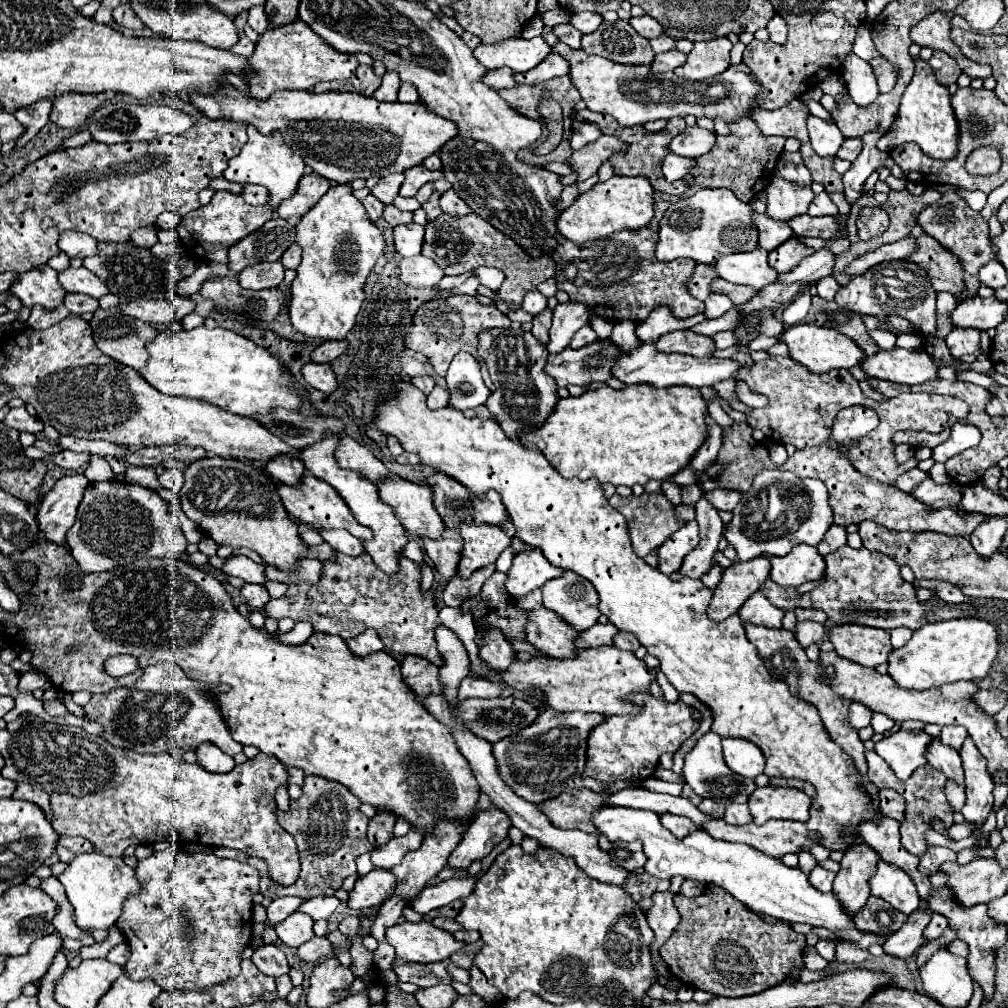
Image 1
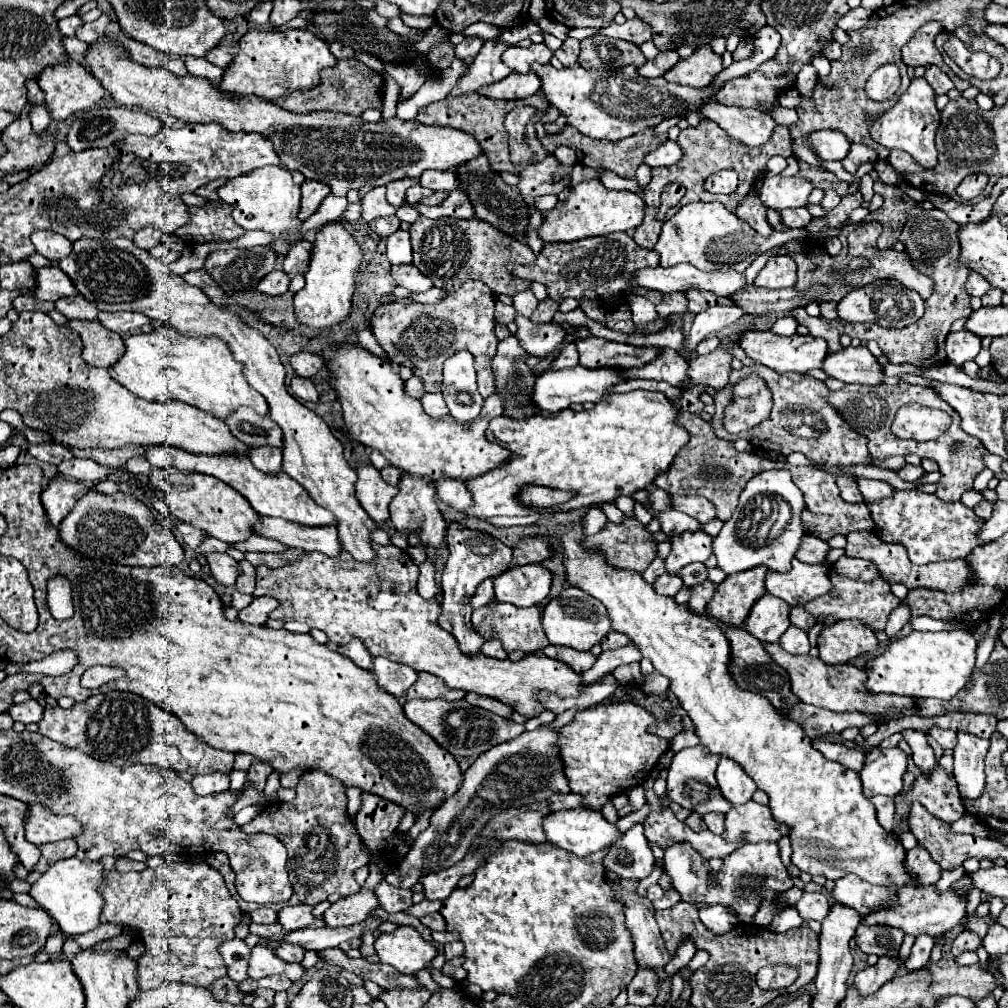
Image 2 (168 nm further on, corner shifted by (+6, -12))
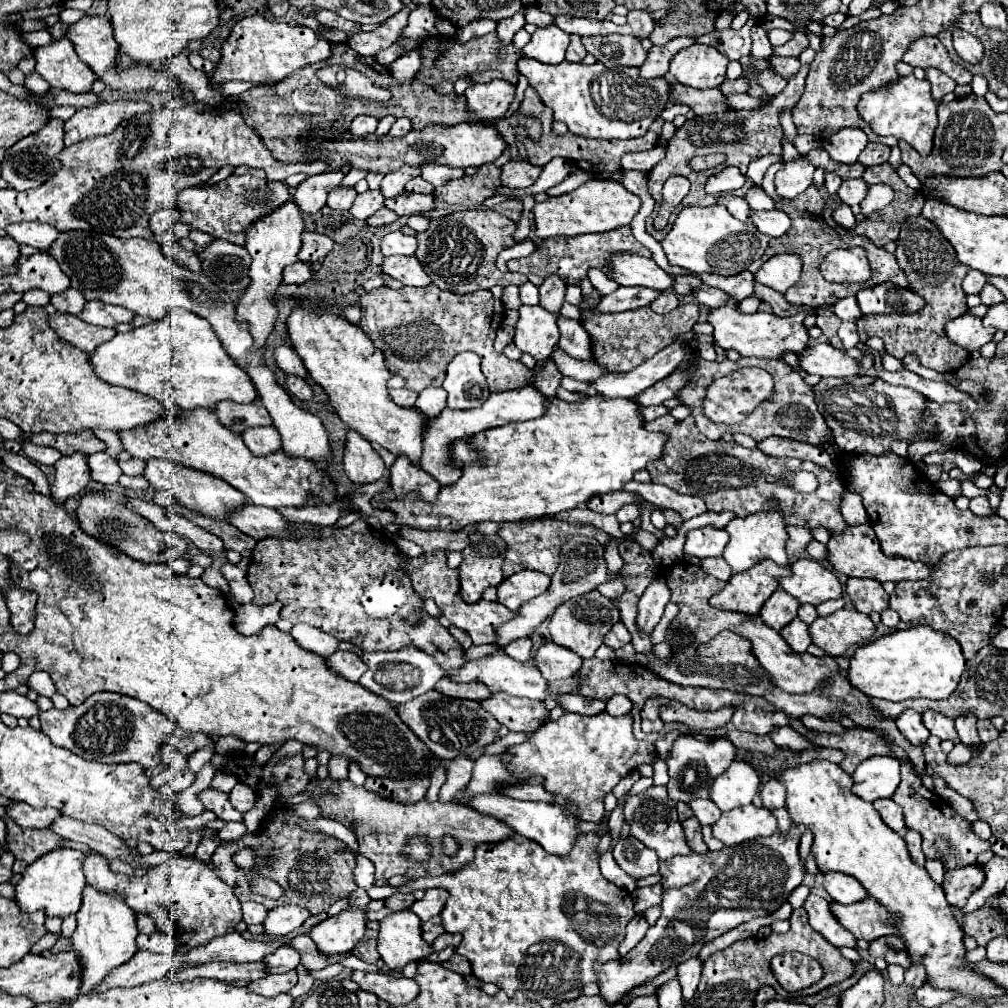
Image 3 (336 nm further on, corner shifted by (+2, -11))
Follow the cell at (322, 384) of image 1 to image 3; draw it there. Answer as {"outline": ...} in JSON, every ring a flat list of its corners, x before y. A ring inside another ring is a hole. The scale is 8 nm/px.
{"outline":[[287,377,285,381,285,387,291,395,295,395,299,401,309,401,313,397,313,391,309,387,309,383,301,377]]}

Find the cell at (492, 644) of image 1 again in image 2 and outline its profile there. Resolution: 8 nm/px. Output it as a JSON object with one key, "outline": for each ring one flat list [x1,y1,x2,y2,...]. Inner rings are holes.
{"outline":[[475,534,479,538,447,538,447,546,449,546,449,560,447,566,443,570,443,604,441,604,441,616,439,616,439,624,443,630,451,632,457,642,459,648,469,654,481,654,481,648,485,644,485,638,475,632,473,624,471,624,471,606,469,606,469,598,473,596,475,588,485,580,485,578,495,578,501,572,505,572,511,566,513,560,513,550,509,546,505,546,503,542,499,542,497,538,491,536,483,536,483,534]]}

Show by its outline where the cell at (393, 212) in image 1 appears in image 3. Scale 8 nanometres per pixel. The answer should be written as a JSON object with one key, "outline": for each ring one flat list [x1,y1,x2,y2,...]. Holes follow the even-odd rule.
{"outline":[[383,207,383,209,379,209,375,215,371,215,371,217,367,219,367,223,369,223,369,225,373,225,373,227,379,227,379,225,393,223,395,219,397,219,397,215,395,215,393,211,389,211,387,207]]}

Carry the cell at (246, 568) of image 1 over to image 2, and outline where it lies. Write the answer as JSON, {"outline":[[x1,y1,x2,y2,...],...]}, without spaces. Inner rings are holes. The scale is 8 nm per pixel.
{"outline":[[207,554,207,564,211,568,211,576,223,586,235,586,239,572,237,560,227,554]]}

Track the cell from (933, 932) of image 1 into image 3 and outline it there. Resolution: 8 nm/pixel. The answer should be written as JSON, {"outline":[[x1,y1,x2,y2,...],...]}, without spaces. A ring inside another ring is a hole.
{"outline":[[911,965,911,969,905,971,905,983,911,985,913,989,921,987,925,983,925,975,923,975,923,967,919,965]]}

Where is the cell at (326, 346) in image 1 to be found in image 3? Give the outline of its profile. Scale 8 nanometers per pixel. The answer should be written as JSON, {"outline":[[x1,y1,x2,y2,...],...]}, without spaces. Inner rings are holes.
{"outline":[[289,345,277,347,273,355,275,355,275,363,277,363,277,367,279,367,283,373,287,373,287,375,295,375,295,377,301,377,301,379,309,379,307,369,303,367,299,355,295,355,295,351,293,351]]}

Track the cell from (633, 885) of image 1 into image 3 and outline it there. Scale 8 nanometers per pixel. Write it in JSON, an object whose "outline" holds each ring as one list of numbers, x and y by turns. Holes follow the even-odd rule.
{"outline":[[657,883,653,887,639,887,635,893,633,893,633,901,635,901,635,911,637,913,645,913,649,907,653,905,659,905,661,903,661,891,663,887]]}

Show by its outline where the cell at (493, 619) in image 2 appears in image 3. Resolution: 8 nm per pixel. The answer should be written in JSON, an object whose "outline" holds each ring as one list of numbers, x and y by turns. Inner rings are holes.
{"outline":[[447,551,421,553,415,559,407,559,407,563,401,569,409,575,415,593,423,599,435,599,435,603,443,611,443,615,455,627,459,627,471,635,473,645,493,643,495,641,495,627,499,627,499,623,505,623,507,619,513,619,517,615,517,611,507,611,507,607,503,607,501,603,479,601,475,605,467,605,465,601,461,601,461,597,459,597,459,569,447,567]]}

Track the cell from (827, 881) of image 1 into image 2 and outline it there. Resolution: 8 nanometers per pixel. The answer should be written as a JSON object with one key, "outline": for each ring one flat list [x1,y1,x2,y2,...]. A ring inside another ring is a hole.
{"outline":[[805,892,801,896,801,900,795,904,797,912,801,918,811,918,811,920,823,920,823,916,827,916,829,912,829,900,825,894,821,892]]}

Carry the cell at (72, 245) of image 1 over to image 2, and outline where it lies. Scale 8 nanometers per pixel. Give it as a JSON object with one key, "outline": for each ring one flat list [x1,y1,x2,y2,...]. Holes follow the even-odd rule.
{"outline":[[33,232,31,242,51,262,59,262,71,254,71,242,57,232]]}

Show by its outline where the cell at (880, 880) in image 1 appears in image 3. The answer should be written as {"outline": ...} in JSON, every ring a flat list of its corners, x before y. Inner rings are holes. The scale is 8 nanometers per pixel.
{"outline":[[833,871,825,873,823,887,833,901,843,903,843,905,851,905,851,903,867,897,867,891,863,891,861,883,851,879,851,875,841,875,841,873,833,873]]}

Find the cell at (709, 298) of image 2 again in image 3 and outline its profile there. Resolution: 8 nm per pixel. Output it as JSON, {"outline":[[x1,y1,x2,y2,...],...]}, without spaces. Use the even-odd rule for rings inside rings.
{"outline":[[671,275,673,277,673,291,677,295,691,295,691,289,699,285,699,279,695,275]]}

